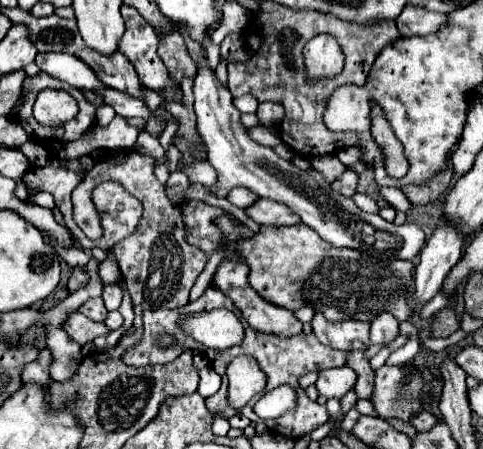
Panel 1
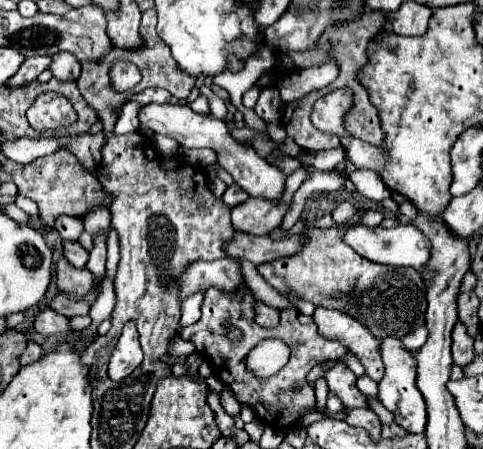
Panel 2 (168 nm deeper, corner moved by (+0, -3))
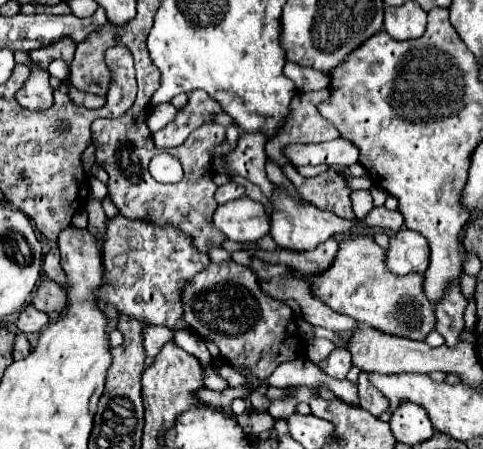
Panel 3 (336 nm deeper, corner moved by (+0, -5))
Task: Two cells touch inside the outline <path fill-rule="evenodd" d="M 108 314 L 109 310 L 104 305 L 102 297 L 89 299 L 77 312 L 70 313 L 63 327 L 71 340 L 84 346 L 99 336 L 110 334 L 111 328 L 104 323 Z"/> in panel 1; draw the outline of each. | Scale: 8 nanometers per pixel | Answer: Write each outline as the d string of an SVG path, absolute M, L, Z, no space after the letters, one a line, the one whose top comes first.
M96 297L93 299L86 300L85 304L82 304L78 308L78 312L81 312L87 318L94 322L102 322L108 317L109 310L104 305L102 297Z
M78 311L70 313L63 327L71 340L75 340L77 344L82 346L111 332L111 328L106 326L106 323L94 322Z

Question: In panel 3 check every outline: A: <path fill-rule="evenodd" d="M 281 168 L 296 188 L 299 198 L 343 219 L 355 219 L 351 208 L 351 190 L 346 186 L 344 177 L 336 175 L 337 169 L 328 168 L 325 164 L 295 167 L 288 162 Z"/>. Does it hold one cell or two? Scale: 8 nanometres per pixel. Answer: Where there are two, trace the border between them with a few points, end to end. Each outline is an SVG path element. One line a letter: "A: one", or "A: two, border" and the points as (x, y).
A: two, border (295, 167), (297, 172), (307, 177), (319, 175), (329, 168)

